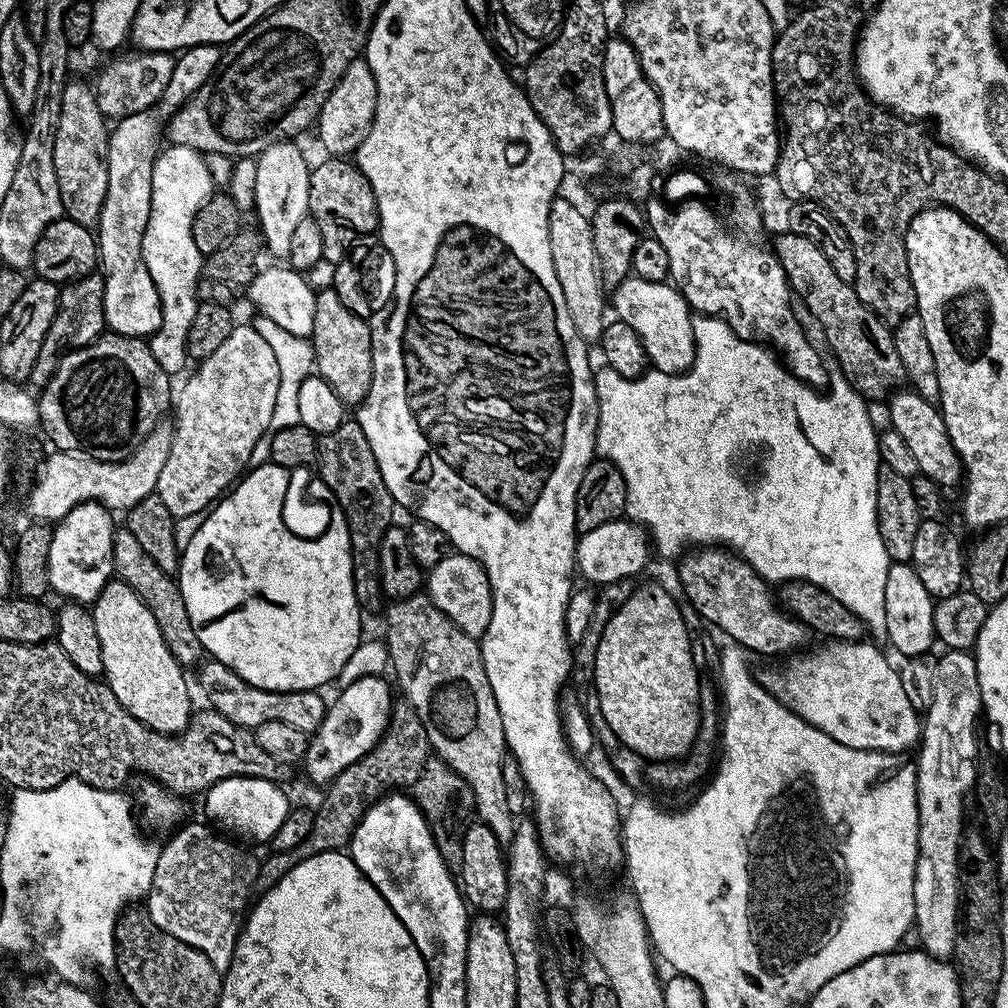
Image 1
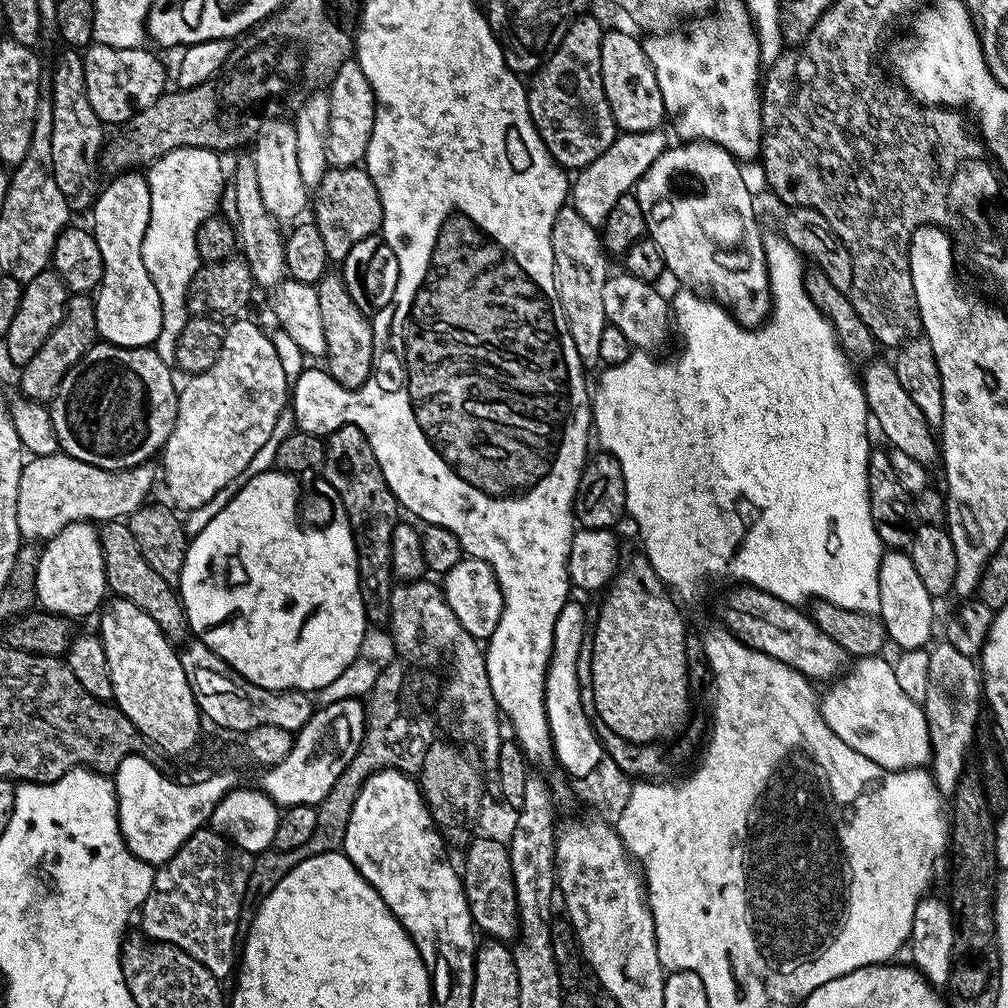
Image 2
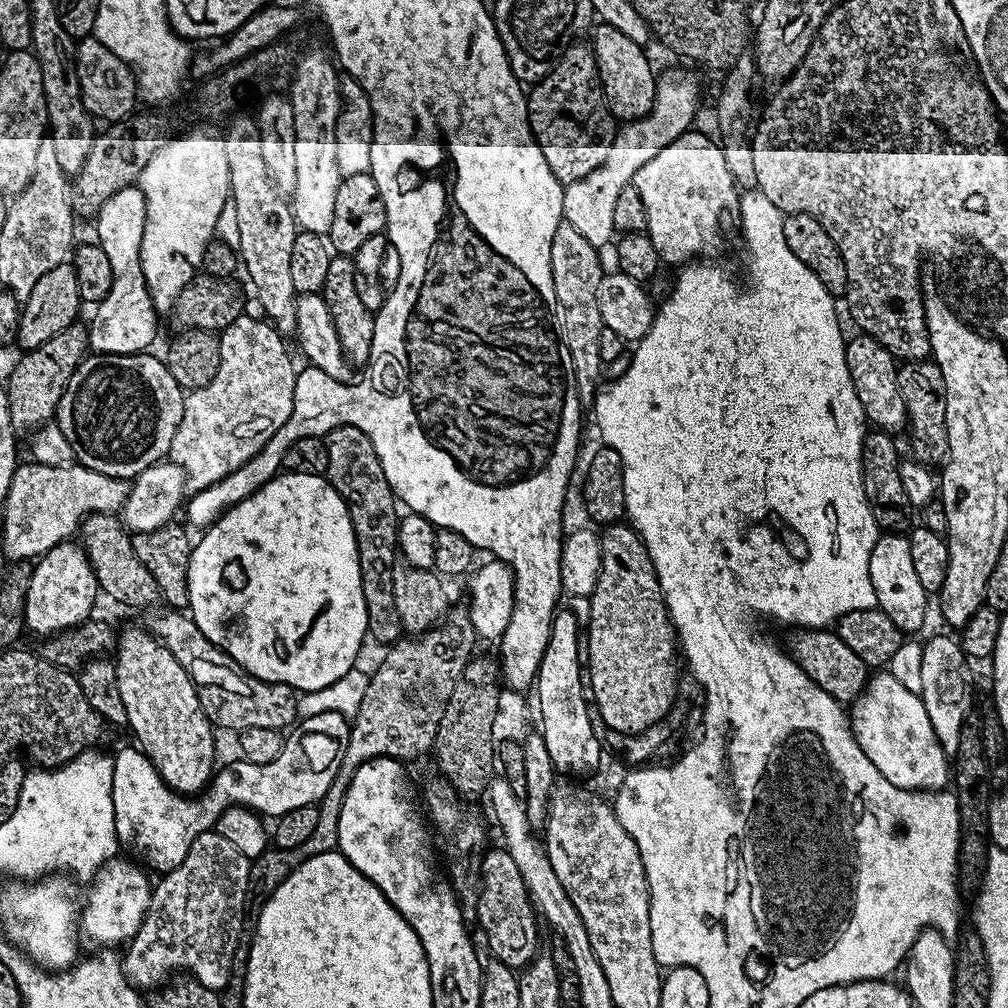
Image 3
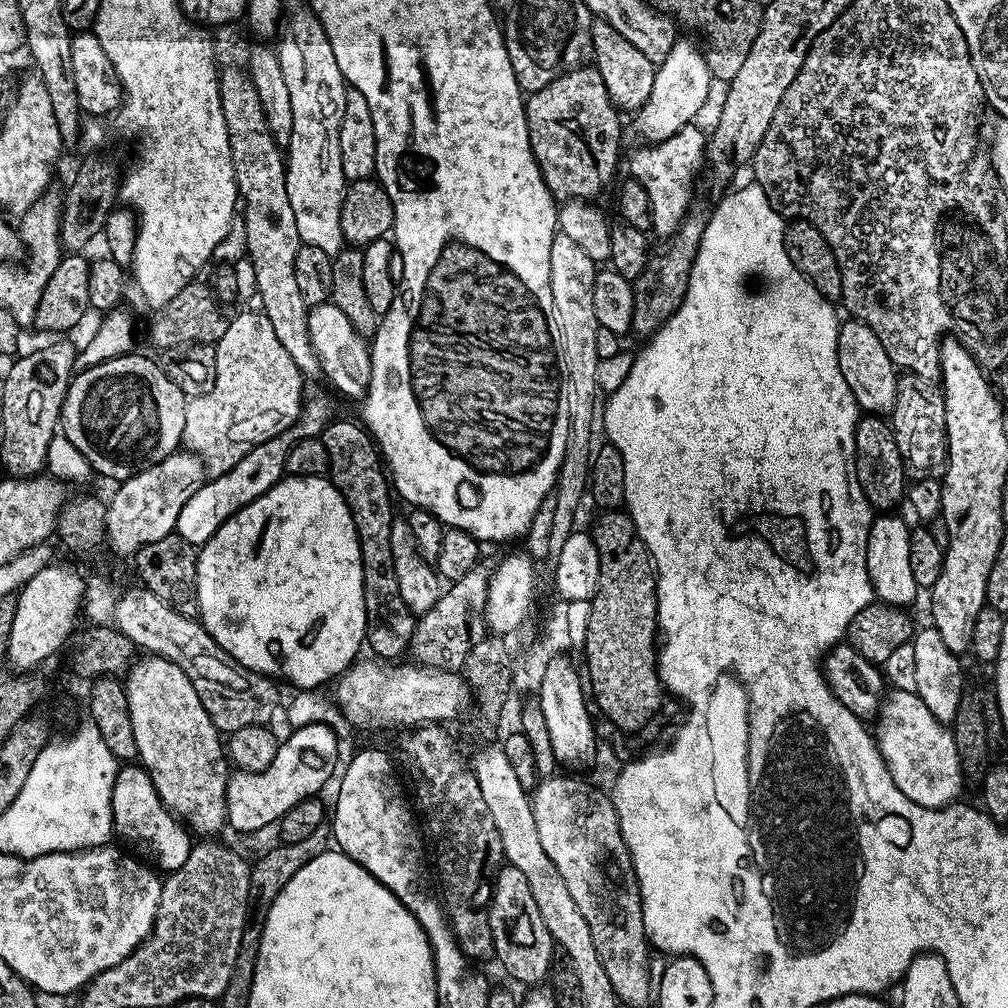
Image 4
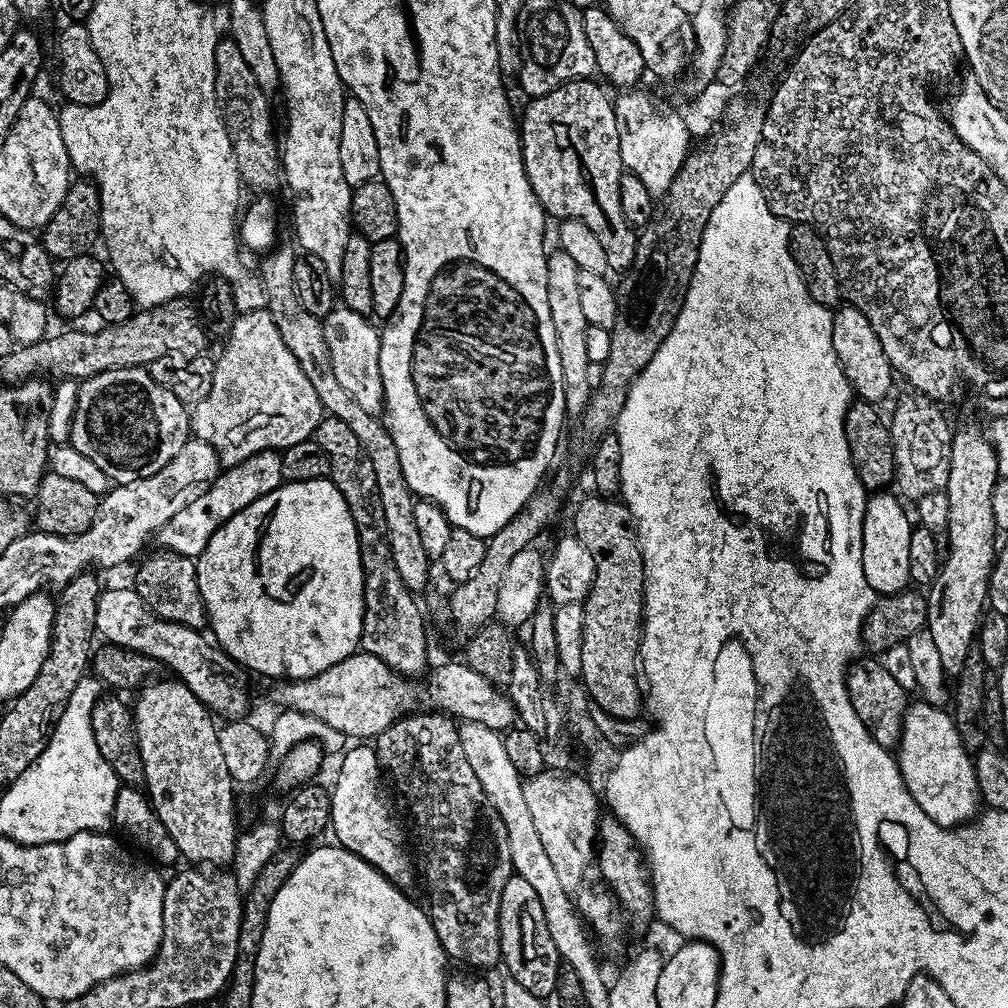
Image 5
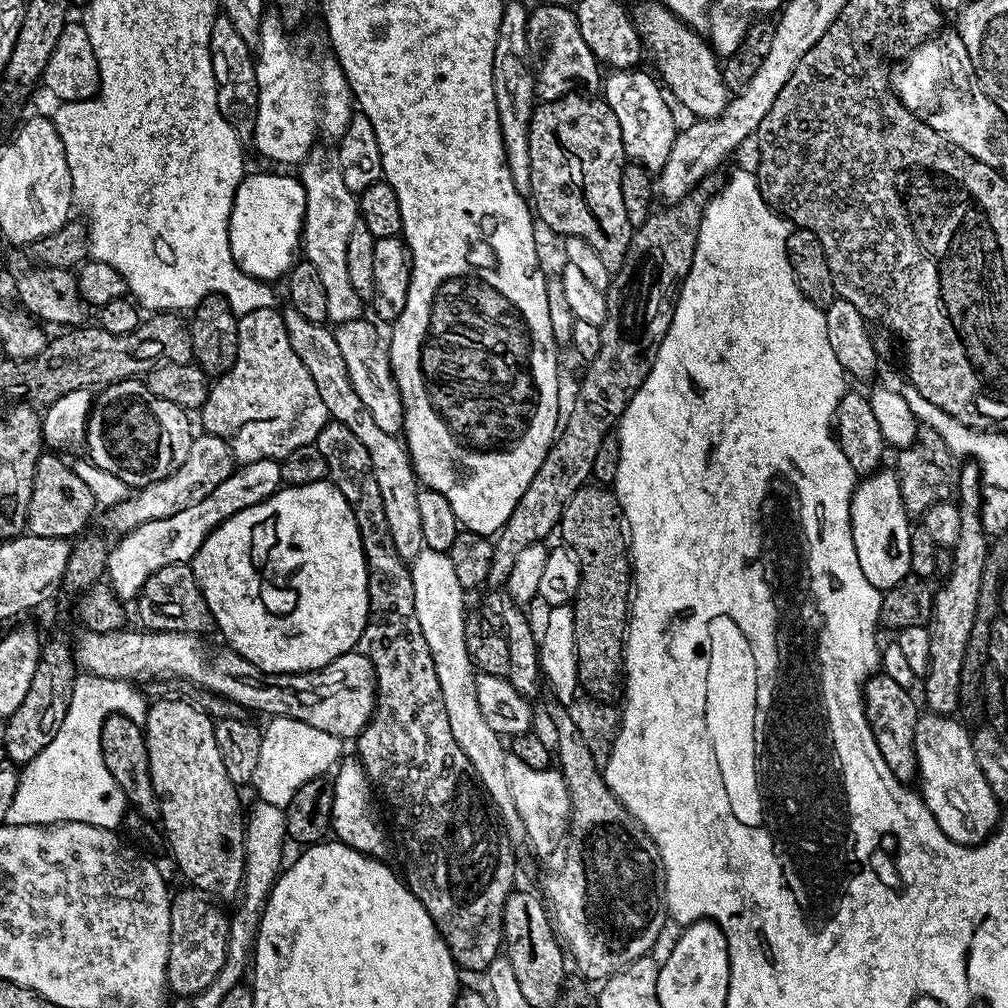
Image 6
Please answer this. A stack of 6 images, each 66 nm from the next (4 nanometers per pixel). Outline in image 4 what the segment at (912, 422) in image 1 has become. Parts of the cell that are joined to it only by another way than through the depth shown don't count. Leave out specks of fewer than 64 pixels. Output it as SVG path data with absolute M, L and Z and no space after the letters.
M847 319L840 325L838 364L847 385L854 394L857 407L867 415L891 415L897 398L898 370L878 336L864 323Z

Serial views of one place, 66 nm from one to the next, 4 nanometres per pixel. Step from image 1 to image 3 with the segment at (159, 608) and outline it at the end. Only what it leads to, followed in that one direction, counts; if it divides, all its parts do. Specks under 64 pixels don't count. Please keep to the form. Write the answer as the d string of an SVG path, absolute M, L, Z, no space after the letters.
M93 512L91 516L84 517L78 529L78 540L88 553L88 561L92 564L99 591L103 595L105 592L110 599L117 600L128 608L148 608L151 604L161 603L158 582L154 582L150 570L146 570L146 566L138 562L138 554L134 554L132 536L119 515Z

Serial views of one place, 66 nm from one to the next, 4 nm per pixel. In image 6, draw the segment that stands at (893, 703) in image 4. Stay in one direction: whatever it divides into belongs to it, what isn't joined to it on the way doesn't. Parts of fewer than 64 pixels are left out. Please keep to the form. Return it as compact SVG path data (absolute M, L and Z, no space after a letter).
M921 715L914 730L918 795L951 840L975 846L984 843L996 831L1002 804L994 798L982 775L982 766L978 766L978 758L974 758L972 732L957 720L952 716Z

